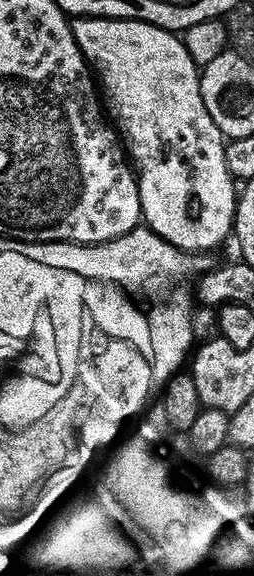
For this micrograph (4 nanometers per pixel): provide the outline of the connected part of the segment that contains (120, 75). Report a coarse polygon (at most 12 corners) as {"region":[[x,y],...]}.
{"region":[[71,29],[133,161],[146,227],[232,235],[237,184],[176,33]]}

